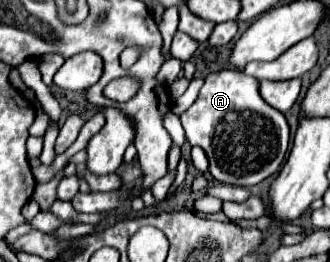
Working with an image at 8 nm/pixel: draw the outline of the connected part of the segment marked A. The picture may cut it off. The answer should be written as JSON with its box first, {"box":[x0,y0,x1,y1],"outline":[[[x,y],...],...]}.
{"box":[181,69,289,187],"outline":[[[235,69],[209,73],[197,101],[181,115],[181,123],[187,141],[207,153],[211,175],[221,183],[237,187],[253,187],[275,175],[289,143],[285,115],[261,99],[257,79]]]}

